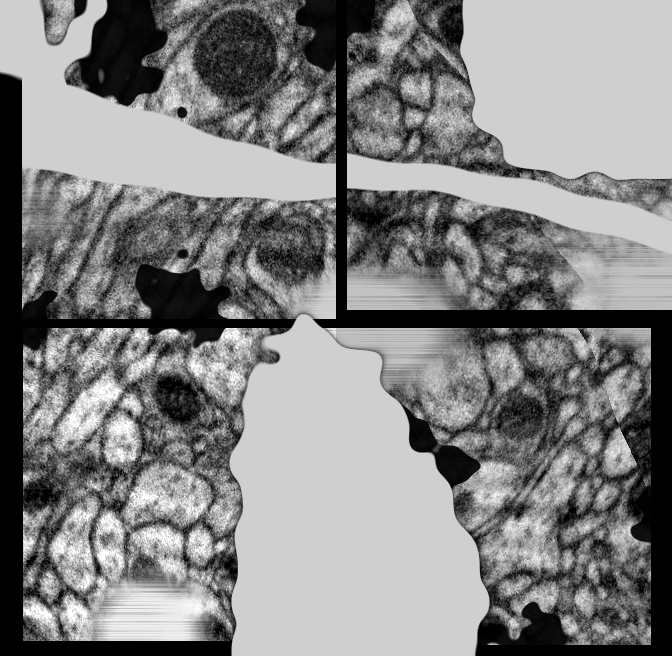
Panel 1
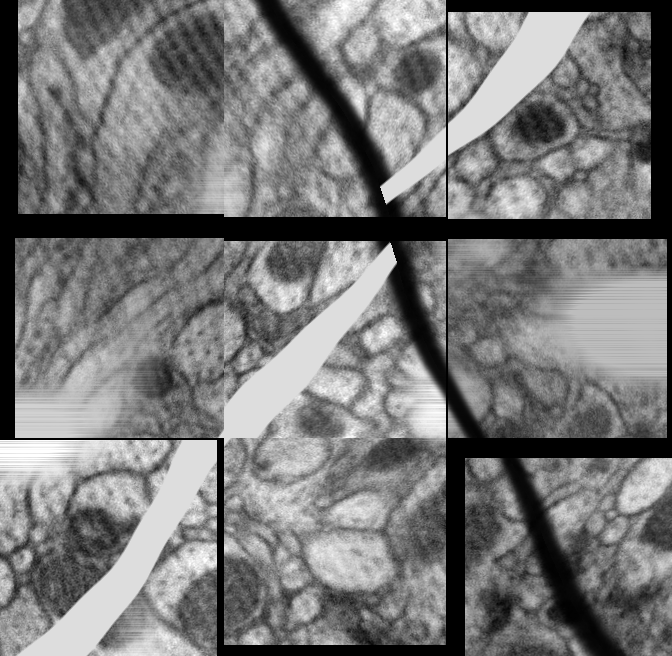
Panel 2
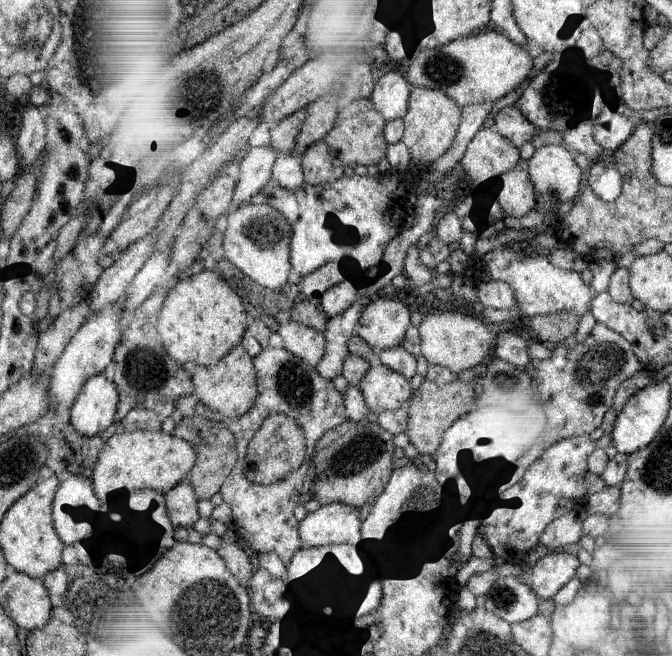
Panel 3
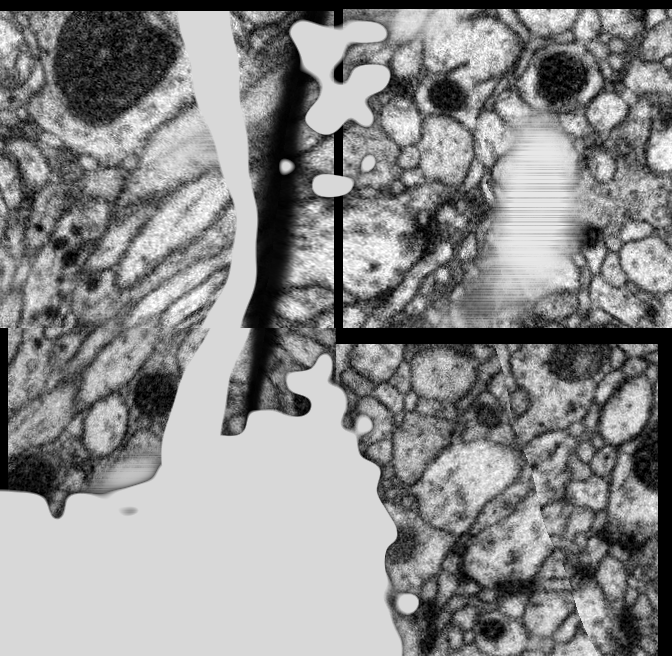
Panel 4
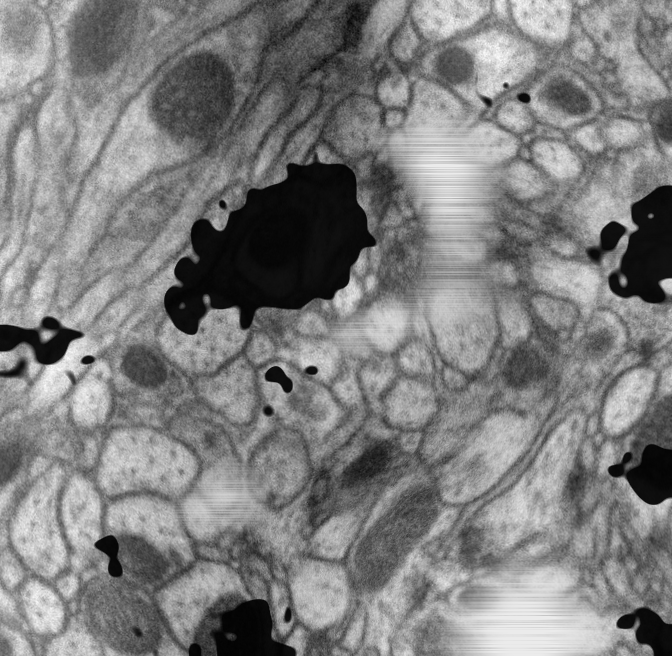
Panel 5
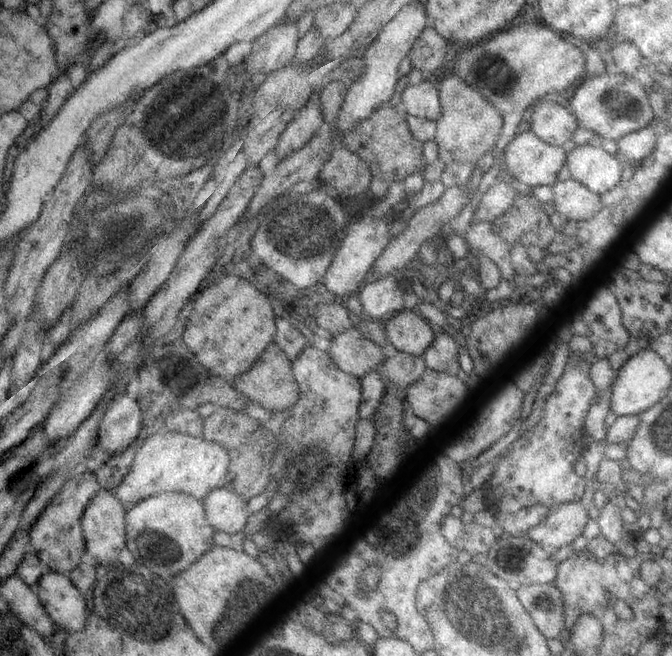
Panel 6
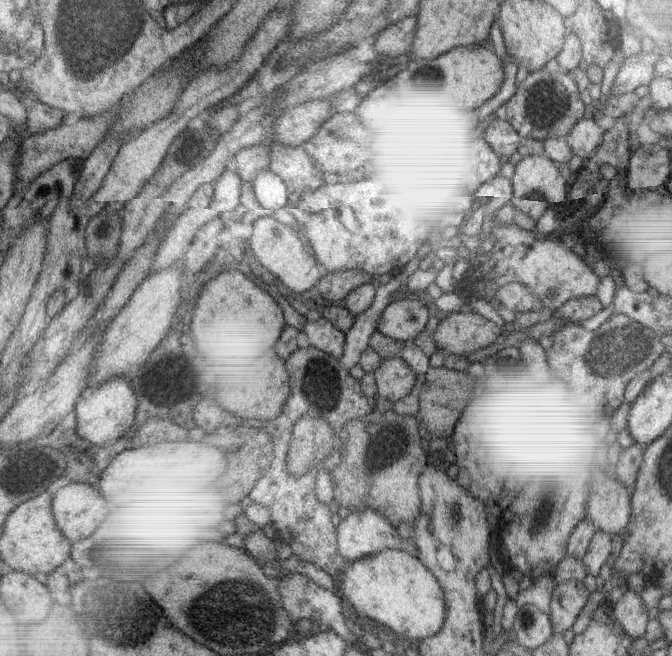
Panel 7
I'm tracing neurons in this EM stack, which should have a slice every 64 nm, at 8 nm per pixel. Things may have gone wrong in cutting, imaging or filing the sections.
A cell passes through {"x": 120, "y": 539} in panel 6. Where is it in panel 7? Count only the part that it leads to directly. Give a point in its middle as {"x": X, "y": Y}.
{"x": 77, "y": 505}

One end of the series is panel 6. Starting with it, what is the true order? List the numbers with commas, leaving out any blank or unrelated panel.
6, 1, 5, 2, 3, 4, 7

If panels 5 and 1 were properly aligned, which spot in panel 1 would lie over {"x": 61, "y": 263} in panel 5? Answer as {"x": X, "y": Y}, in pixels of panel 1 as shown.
{"x": 82, "y": 294}

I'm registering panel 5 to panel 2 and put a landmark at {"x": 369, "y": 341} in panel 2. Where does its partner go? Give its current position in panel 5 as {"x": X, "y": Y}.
{"x": 337, "y": 306}

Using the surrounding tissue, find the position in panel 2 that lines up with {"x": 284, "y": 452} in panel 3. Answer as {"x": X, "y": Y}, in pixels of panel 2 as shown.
{"x": 301, "y": 453}

